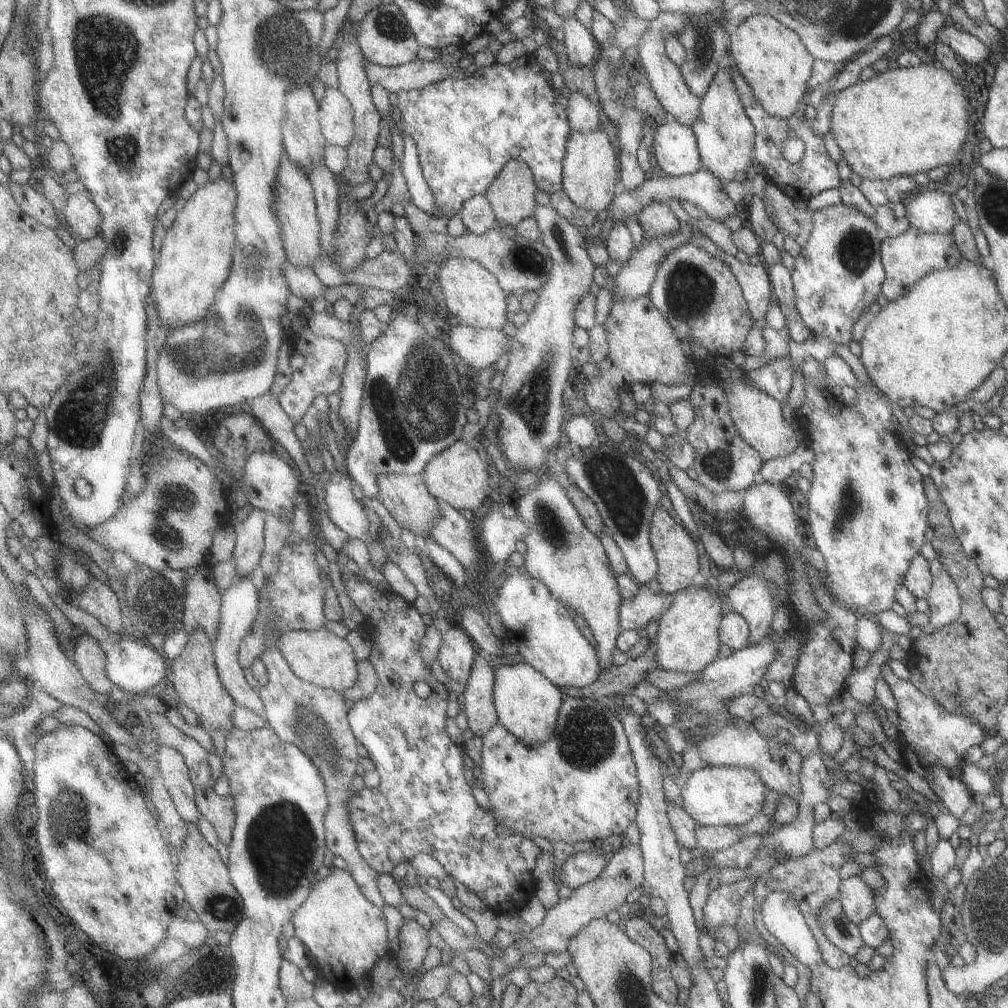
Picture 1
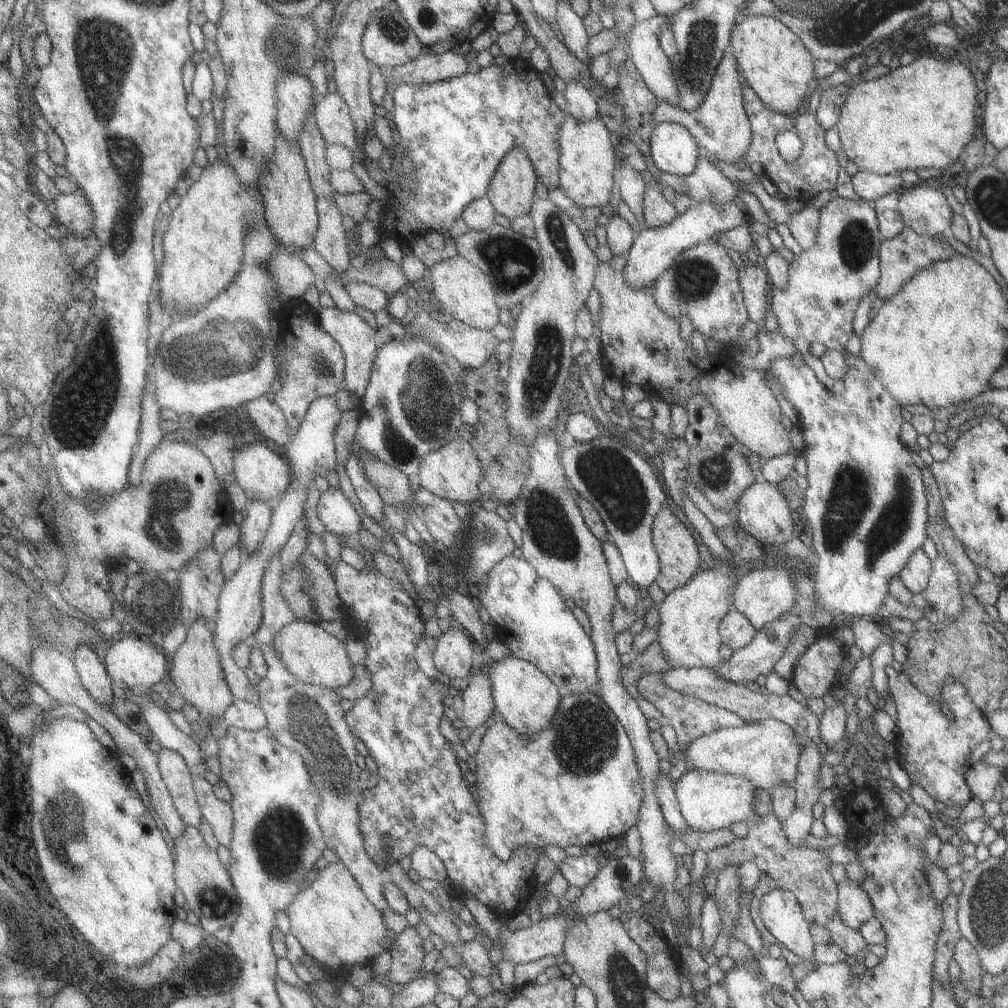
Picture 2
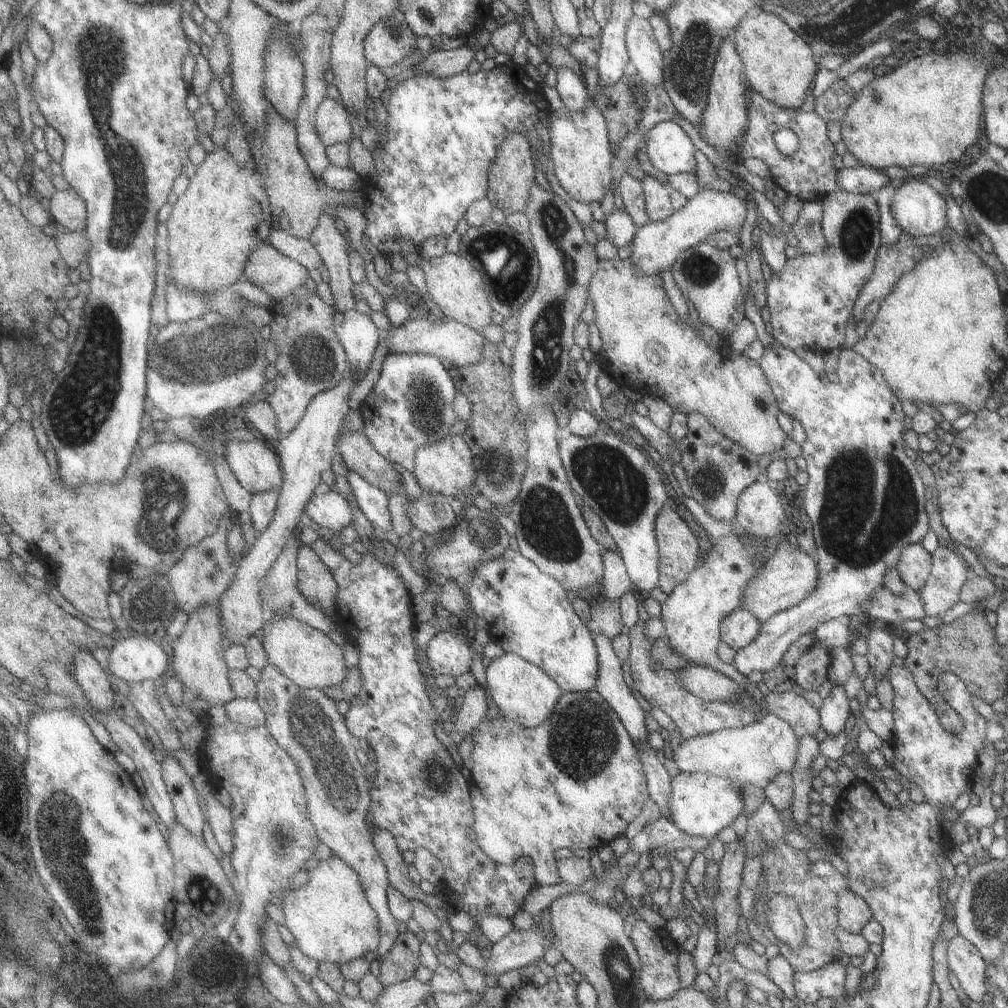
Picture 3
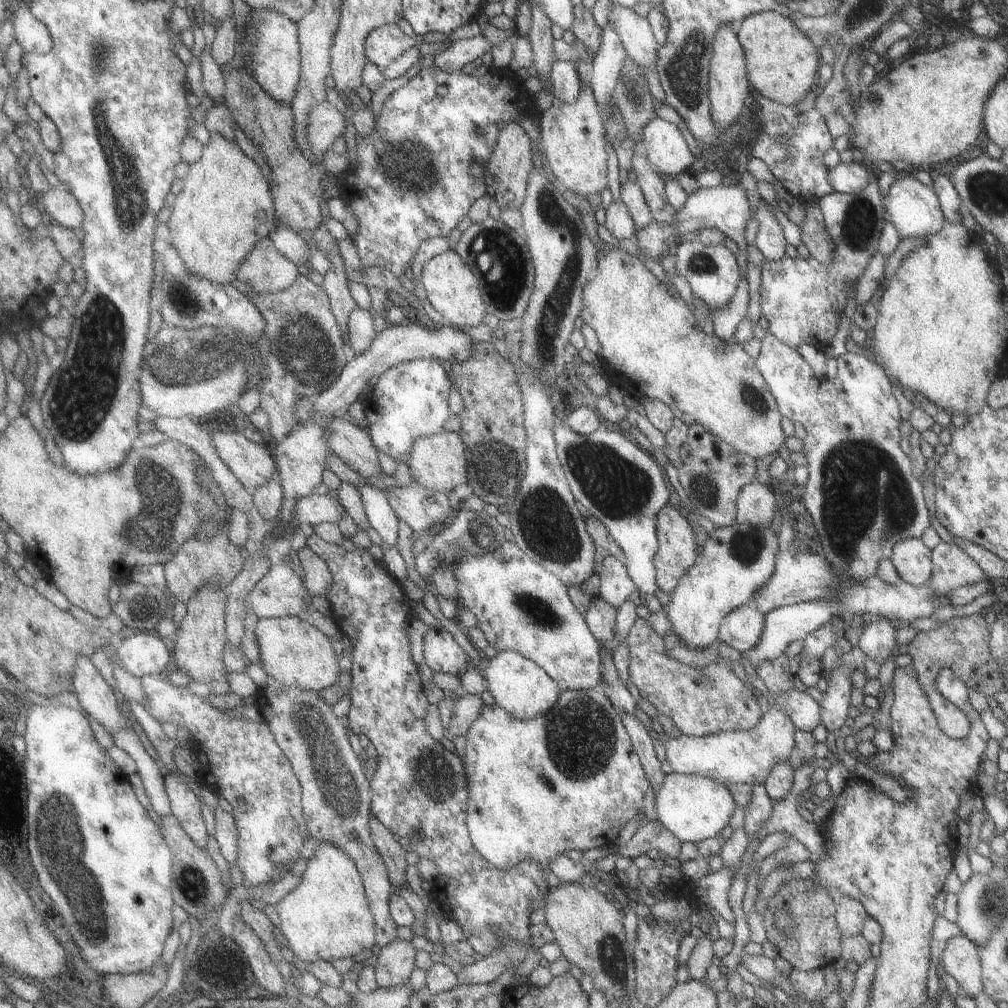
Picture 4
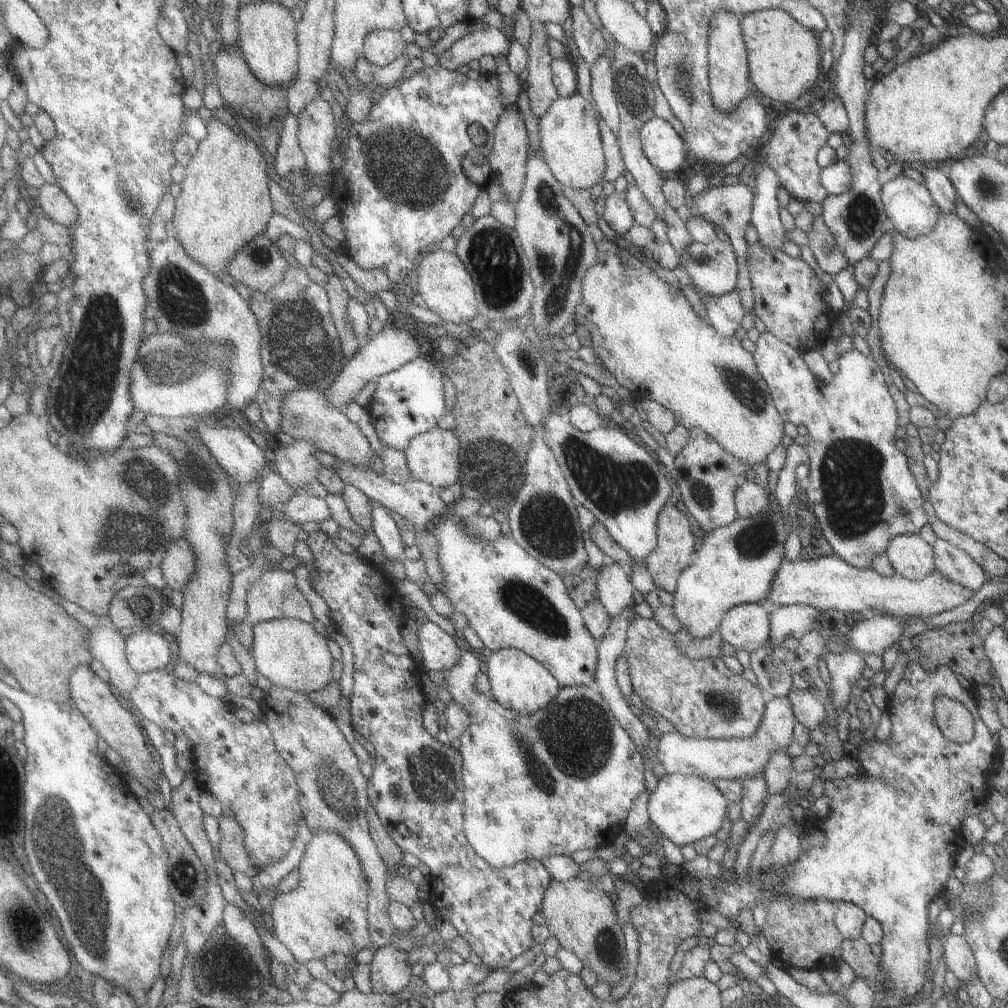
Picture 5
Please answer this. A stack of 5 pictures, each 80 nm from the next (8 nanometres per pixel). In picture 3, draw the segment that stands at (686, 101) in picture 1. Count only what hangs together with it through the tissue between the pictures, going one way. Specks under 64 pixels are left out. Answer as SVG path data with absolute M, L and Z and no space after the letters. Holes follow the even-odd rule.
M632 15L627 20L623 40L629 65L636 73L635 76L646 86L662 86L662 53L652 36L648 20Z

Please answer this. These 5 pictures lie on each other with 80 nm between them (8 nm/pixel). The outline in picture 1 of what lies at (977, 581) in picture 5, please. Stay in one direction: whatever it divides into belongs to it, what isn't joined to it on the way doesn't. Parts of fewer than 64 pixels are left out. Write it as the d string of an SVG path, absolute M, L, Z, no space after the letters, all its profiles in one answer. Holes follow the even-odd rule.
M937 559L928 562L928 569L931 586L925 598L928 606L927 616L931 628L938 629L957 618L960 598L955 583Z

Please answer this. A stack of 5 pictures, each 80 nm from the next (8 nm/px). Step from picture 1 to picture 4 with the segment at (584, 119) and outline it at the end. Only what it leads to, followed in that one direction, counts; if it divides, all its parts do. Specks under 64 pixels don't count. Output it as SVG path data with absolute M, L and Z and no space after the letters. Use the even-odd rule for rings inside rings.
M555 60L550 67L549 83L554 99L565 103L573 102L581 88L576 65L572 61Z

